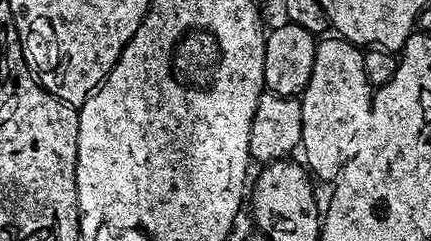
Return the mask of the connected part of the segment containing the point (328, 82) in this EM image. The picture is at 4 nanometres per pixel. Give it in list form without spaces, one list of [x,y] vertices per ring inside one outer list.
[[[322,37],[317,40],[316,43],[316,57],[312,61],[312,77],[308,77],[308,85],[306,90],[302,92],[300,98],[302,101],[302,145],[300,148],[301,154],[306,154],[304,158],[305,166],[308,168],[311,176],[315,180],[321,181],[321,179],[327,179],[327,181],[333,181],[338,178],[338,175],[342,172],[342,166],[347,163],[354,155],[355,146],[362,134],[365,131],[368,121],[370,120],[370,100],[372,98],[372,88],[368,77],[364,77],[364,51],[356,43],[349,43],[347,39],[341,37],[333,37],[334,39],[328,39],[329,37]]]

